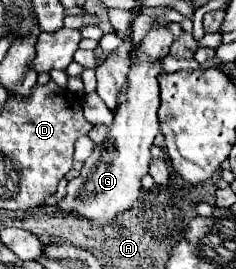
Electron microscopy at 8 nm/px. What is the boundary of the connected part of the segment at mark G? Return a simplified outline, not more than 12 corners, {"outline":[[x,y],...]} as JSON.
{"outline":[[158,16],[128,72],[126,102],[56,206],[110,224],[132,208],[158,134]]}

